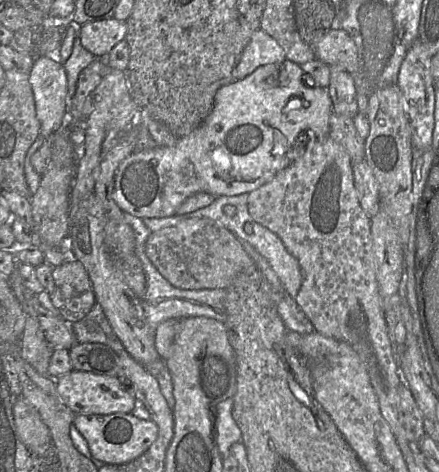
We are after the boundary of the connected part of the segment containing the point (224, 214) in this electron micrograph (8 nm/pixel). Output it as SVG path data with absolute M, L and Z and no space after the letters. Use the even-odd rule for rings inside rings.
M248 194L239 195L222 195L208 206L196 211L185 214L174 214L168 217L159 218L142 218L144 224L152 231L171 227L179 223L183 219L204 217L216 221L229 231L231 231L240 242L246 242L254 247L260 255L262 255L270 264L276 275L278 276L284 291L290 296L296 297L303 281L303 273L298 260L288 252L282 240L268 228L256 223L248 211Z

